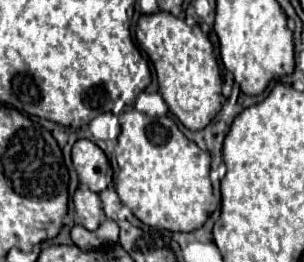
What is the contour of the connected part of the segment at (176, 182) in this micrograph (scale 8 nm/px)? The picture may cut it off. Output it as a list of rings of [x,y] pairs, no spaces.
[[[131,109],[119,121],[121,135],[115,147],[118,163],[115,179],[121,203],[145,225],[169,231],[199,229],[217,209],[209,179],[209,153],[189,141],[169,117],[149,117]]]

